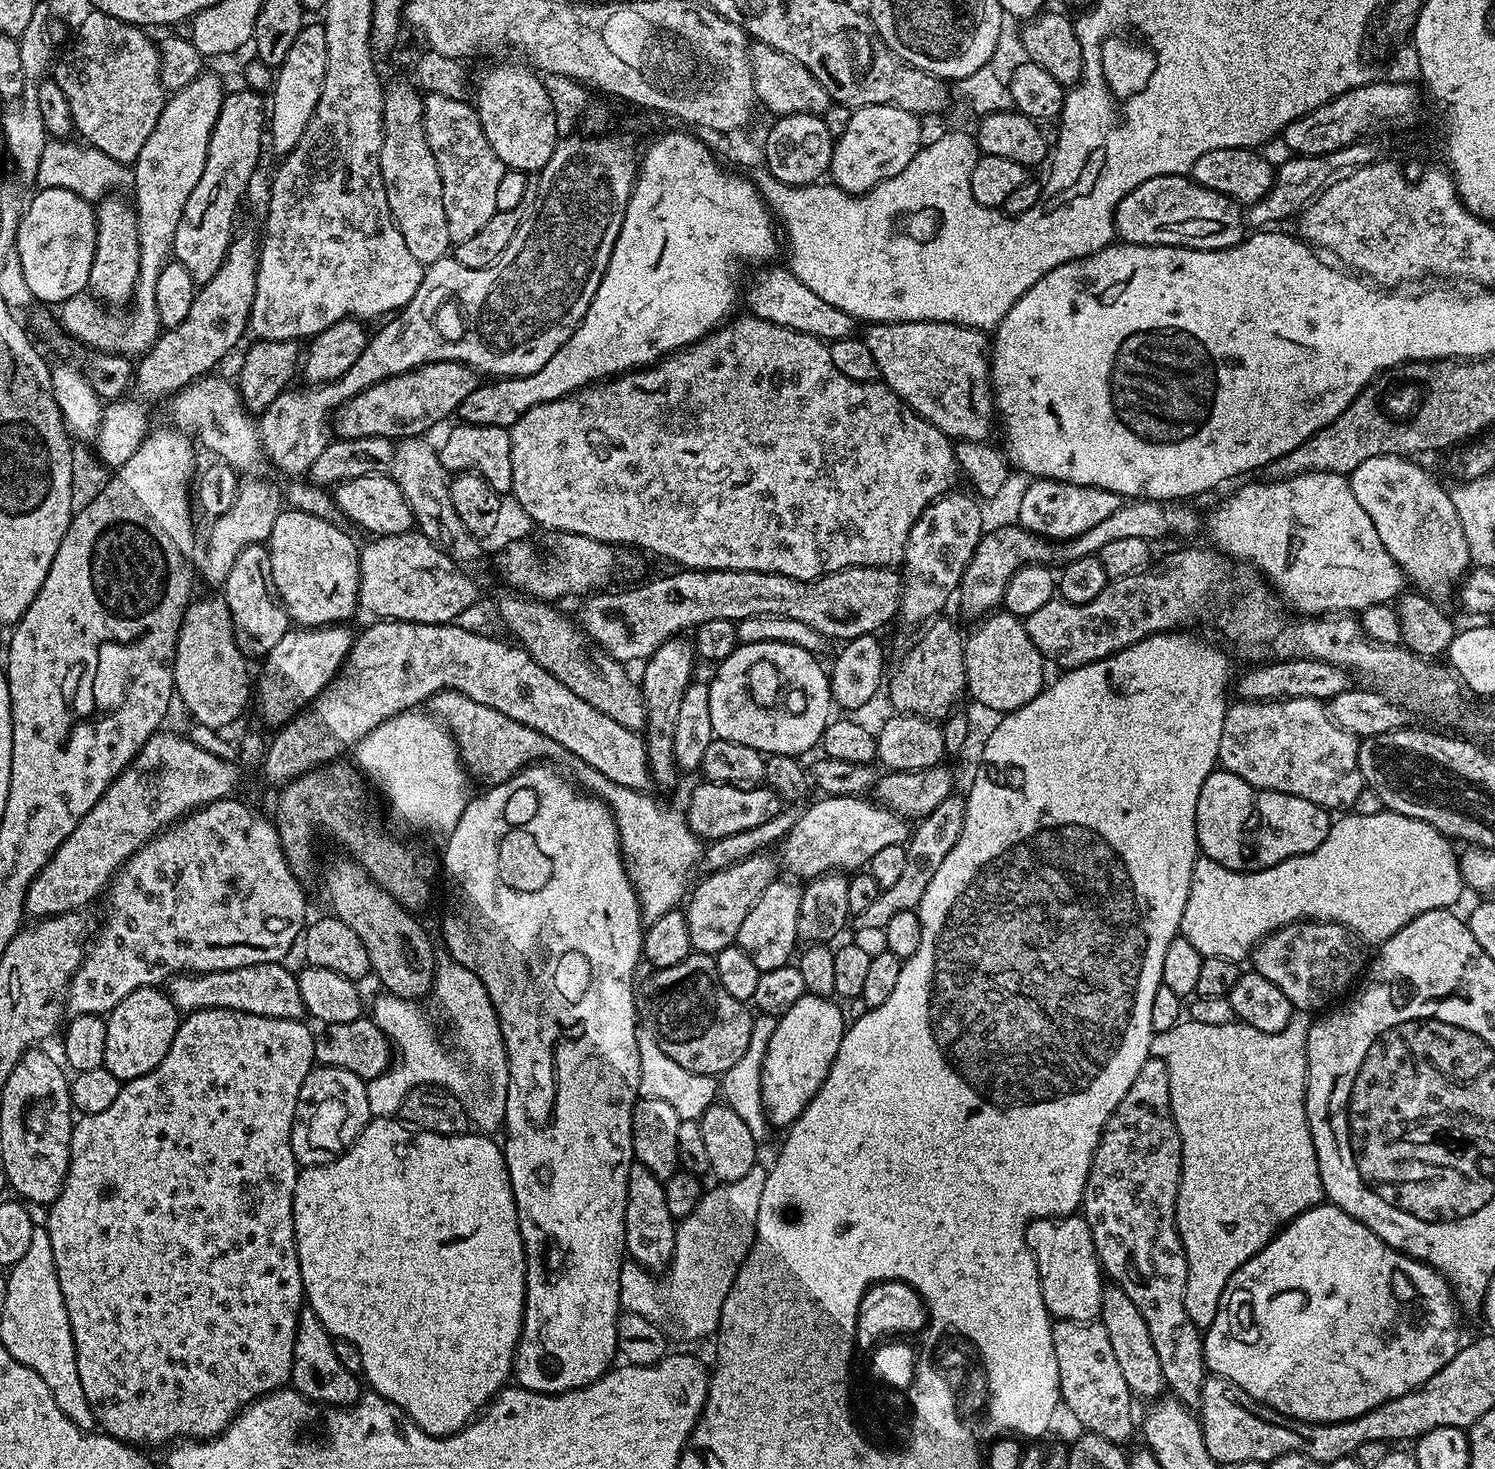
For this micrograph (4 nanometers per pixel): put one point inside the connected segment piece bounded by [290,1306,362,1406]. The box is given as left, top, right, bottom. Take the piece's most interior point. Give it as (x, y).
(316, 1373)

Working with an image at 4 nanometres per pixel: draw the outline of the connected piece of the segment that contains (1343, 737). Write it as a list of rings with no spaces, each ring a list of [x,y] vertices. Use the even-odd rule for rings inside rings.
[[[1290,698],[1289,700],[1240,700],[1239,702],[1229,703],[1228,713],[1226,714],[1226,718],[1222,722],[1222,742],[1218,746],[1218,764],[1221,769],[1225,772],[1229,772],[1230,774],[1238,774],[1238,778],[1242,778],[1246,782],[1250,782],[1250,786],[1254,786],[1255,788],[1265,788],[1266,790],[1270,790],[1271,792],[1281,792],[1282,794],[1294,794],[1298,798],[1306,798],[1306,802],[1314,802],[1318,806],[1322,806],[1323,808],[1327,808],[1329,810],[1335,810],[1335,808],[1344,808],[1340,810],[1348,810],[1352,803],[1355,802],[1356,799],[1360,796],[1360,791],[1365,791],[1366,785],[1364,783],[1364,775],[1362,774],[1362,770],[1358,766],[1358,750],[1360,749],[1360,740],[1358,737],[1354,735],[1352,732],[1347,732],[1342,728],[1342,726],[1338,726],[1333,722],[1333,720],[1328,717],[1328,713],[1326,711],[1325,705],[1321,703],[1321,701],[1315,700],[1314,698]]]

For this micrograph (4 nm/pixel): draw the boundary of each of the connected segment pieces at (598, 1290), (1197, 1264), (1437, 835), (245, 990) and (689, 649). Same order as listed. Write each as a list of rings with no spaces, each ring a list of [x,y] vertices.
[[[536,762],[531,766],[523,768],[521,772],[508,780],[503,780],[501,784],[491,785],[481,794],[473,795],[468,801],[466,810],[462,810],[462,818],[447,833],[444,844],[444,860],[442,856],[442,872],[448,875],[448,880],[452,883],[452,888],[457,892],[456,905],[452,908],[452,916],[444,920],[444,944],[448,947],[447,955],[456,964],[461,964],[466,970],[470,970],[477,978],[484,981],[484,993],[490,994],[490,1002],[494,1006],[495,1012],[500,1019],[500,1033],[504,1039],[504,1049],[508,1051],[508,1093],[506,1094],[506,1106],[504,1107],[503,1131],[508,1131],[502,1139],[504,1150],[504,1161],[510,1174],[510,1186],[514,1194],[514,1202],[518,1210],[520,1219],[520,1233],[524,1243],[524,1253],[526,1254],[526,1298],[524,1299],[524,1321],[520,1331],[520,1341],[516,1347],[516,1359],[514,1361],[514,1380],[519,1387],[531,1392],[545,1392],[554,1394],[555,1392],[569,1392],[575,1388],[584,1388],[588,1384],[601,1380],[613,1367],[617,1359],[616,1350],[616,1320],[621,1314],[620,1306],[620,1271],[626,1262],[626,1249],[624,1247],[624,1211],[628,1201],[628,1175],[630,1166],[634,1163],[632,1154],[632,1111],[640,1096],[640,1063],[638,1062],[638,1009],[636,997],[638,995],[638,984],[636,980],[636,967],[642,964],[642,953],[644,951],[644,929],[646,927],[644,919],[640,917],[640,903],[636,897],[636,890],[628,877],[628,871],[624,868],[624,853],[620,850],[620,830],[616,826],[616,820],[612,812],[608,809],[604,801],[597,796],[591,795],[581,790],[571,779],[563,780],[555,772],[553,765],[548,762]]]
[[[1299,1010],[1293,1011],[1290,1022],[1282,1029],[1281,1032],[1275,1032],[1274,1034],[1266,1034],[1262,1030],[1254,1030],[1254,1026],[1249,1024],[1241,1024],[1239,1022],[1233,1022],[1226,1026],[1206,1026],[1202,1022],[1194,1022],[1188,1020],[1187,1022],[1181,1022],[1176,1024],[1170,1030],[1165,1032],[1158,1032],[1153,1035],[1152,1038],[1152,1051],[1151,1055],[1157,1060],[1166,1062],[1166,1070],[1170,1074],[1170,1106],[1172,1107],[1172,1117],[1176,1123],[1176,1129],[1180,1135],[1180,1189],[1178,1190],[1178,1198],[1176,1199],[1176,1229],[1180,1235],[1180,1241],[1184,1247],[1184,1253],[1186,1254],[1186,1314],[1190,1314],[1190,1322],[1194,1322],[1194,1326],[1201,1330],[1206,1330],[1214,1322],[1214,1314],[1218,1314],[1218,1306],[1220,1305],[1220,1299],[1224,1293],[1224,1287],[1229,1278],[1238,1271],[1254,1254],[1258,1254],[1266,1247],[1272,1240],[1272,1237],[1280,1231],[1284,1225],[1288,1224],[1298,1214],[1302,1214],[1306,1210],[1316,1207],[1325,1199],[1324,1187],[1322,1186],[1322,1178],[1320,1177],[1320,1171],[1318,1170],[1318,1158],[1316,1157],[1316,1151],[1314,1150],[1314,1138],[1310,1134],[1310,1126],[1308,1125],[1308,1119],[1306,1118],[1306,1106],[1304,1105],[1304,1095],[1306,1094],[1306,1086],[1308,1085],[1308,1027],[1311,1026],[1313,1017],[1307,1012]]]
[[[1387,810],[1379,811],[1368,812],[1365,816],[1348,816],[1352,814],[1341,815],[1344,817],[1337,824],[1335,821],[1329,827],[1322,846],[1318,846],[1310,854],[1295,856],[1269,868],[1259,868],[1256,872],[1235,872],[1229,868],[1224,868],[1218,862],[1214,862],[1210,857],[1201,855],[1194,862],[1194,870],[1190,878],[1190,894],[1186,898],[1186,910],[1182,914],[1179,935],[1184,936],[1186,942],[1190,942],[1190,946],[1194,946],[1194,950],[1198,950],[1204,956],[1221,956],[1227,960],[1244,962],[1251,957],[1253,948],[1265,936],[1269,936],[1271,932],[1277,932],[1282,926],[1293,924],[1299,920],[1329,920],[1335,924],[1346,926],[1365,942],[1371,942],[1371,940],[1383,942],[1389,940],[1394,934],[1398,934],[1398,930],[1402,930],[1402,926],[1406,926],[1414,918],[1418,918],[1430,910],[1442,910],[1443,908],[1449,910],[1455,909],[1457,907],[1455,904],[1459,902],[1460,895],[1466,892],[1466,885],[1460,876],[1460,863],[1457,855],[1454,852],[1452,854],[1452,848],[1450,846],[1452,844],[1449,838],[1439,832],[1438,829],[1435,829],[1434,826],[1428,825],[1416,817],[1407,817],[1404,814]]]
[[[277,962],[221,972],[177,974],[167,981],[166,991],[176,1009],[184,1014],[203,1008],[233,1008],[239,1012],[258,1014],[266,1018],[303,1021],[306,1011],[298,990],[297,973],[283,968],[284,966],[283,963]]]
[[[683,635],[672,636],[643,665],[644,677],[638,683],[644,692],[645,716],[647,724],[642,729],[644,749],[648,755],[648,769],[652,772],[655,787],[664,792],[672,792],[676,788],[678,769],[674,758],[674,726],[678,723],[678,713],[682,702],[682,694],[686,694],[689,684],[693,683],[692,667],[698,664],[698,657],[693,641],[684,640]]]

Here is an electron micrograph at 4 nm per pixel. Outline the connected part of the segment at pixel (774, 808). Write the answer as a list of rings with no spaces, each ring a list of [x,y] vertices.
[[[703,782],[692,792],[686,815],[690,830],[701,841],[711,842],[730,834],[742,834],[742,830],[754,830],[762,822],[770,822],[774,814],[782,810],[779,794],[767,786],[741,786],[738,784],[714,784]]]

